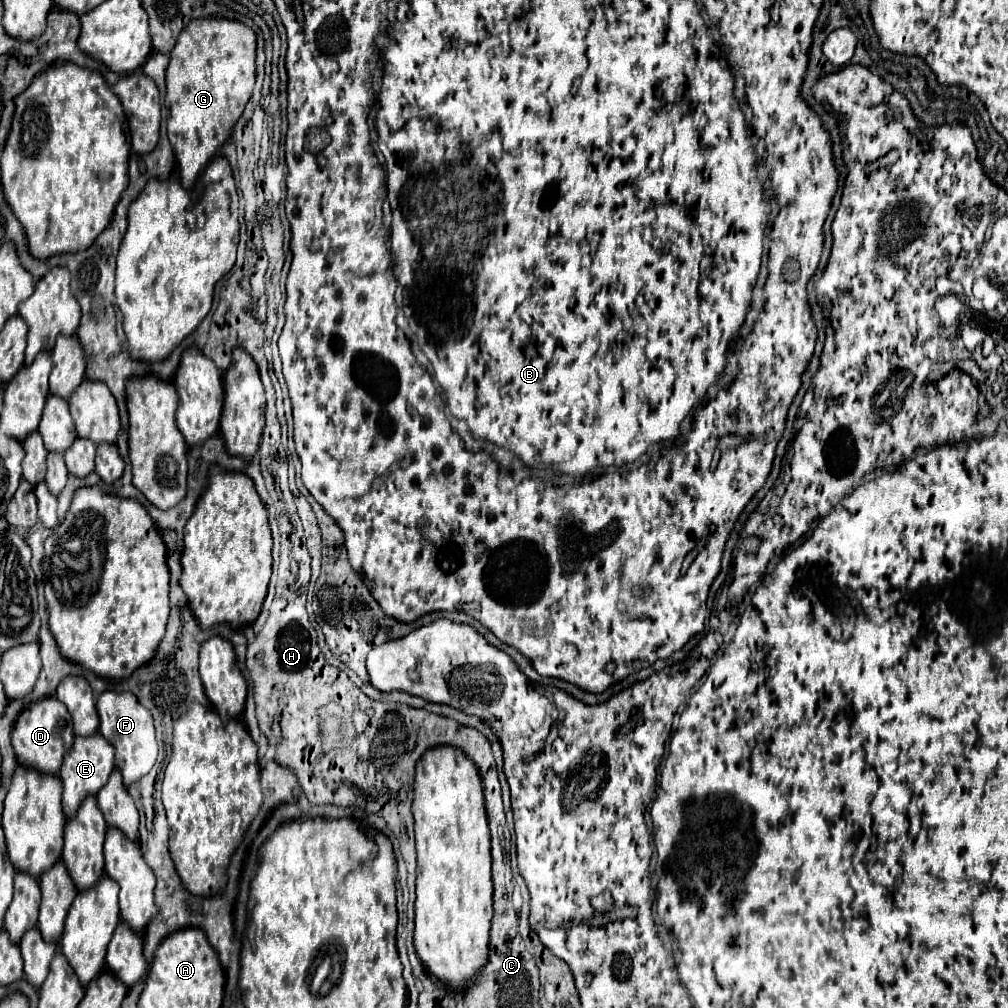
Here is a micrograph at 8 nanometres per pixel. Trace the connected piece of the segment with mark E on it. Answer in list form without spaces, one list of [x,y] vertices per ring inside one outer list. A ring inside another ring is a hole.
[[[94,733],[90,737],[78,737],[78,735],[74,737],[74,745],[70,747],[70,753],[66,753],[62,769],[58,773],[62,781],[62,807],[68,819],[74,817],[80,801],[86,795],[98,793],[98,789],[108,781],[112,769],[114,769],[114,747],[100,733]]]

